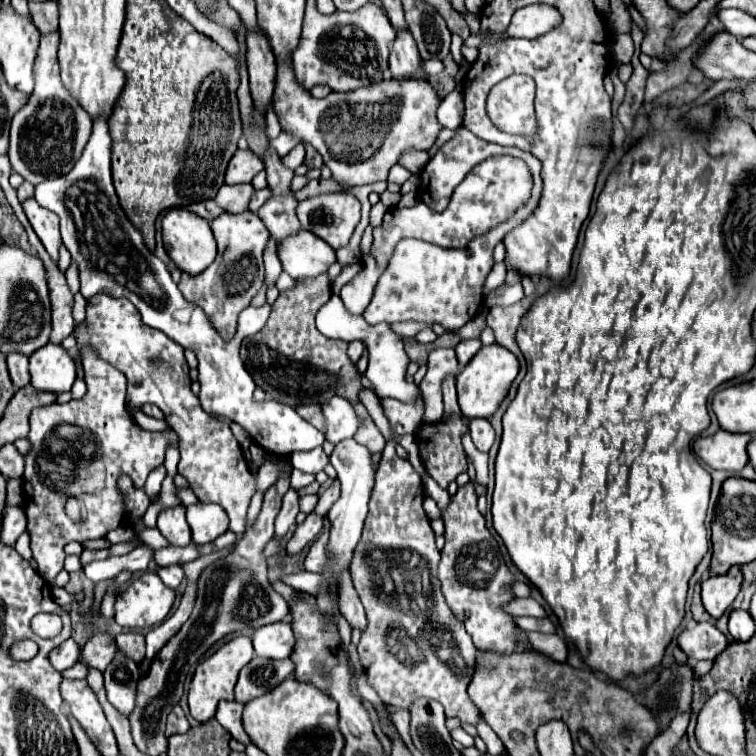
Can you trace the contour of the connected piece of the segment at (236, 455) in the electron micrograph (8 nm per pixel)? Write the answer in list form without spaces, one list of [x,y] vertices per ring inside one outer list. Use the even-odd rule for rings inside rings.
[[[94,294],[86,302],[86,320],[80,322],[72,332],[78,344],[78,354],[74,356],[76,364],[82,364],[82,348],[90,346],[104,362],[112,364],[126,376],[126,410],[130,416],[134,416],[134,410],[146,402],[156,404],[166,414],[168,426],[180,438],[178,472],[190,482],[190,488],[202,502],[220,504],[230,518],[230,530],[234,534],[242,534],[252,494],[258,490],[265,492],[278,480],[278,466],[266,460],[262,475],[250,474],[248,462],[240,450],[238,440],[230,432],[230,426],[206,414],[198,398],[192,394],[184,348],[160,330],[146,326],[138,310],[130,306],[126,298]]]

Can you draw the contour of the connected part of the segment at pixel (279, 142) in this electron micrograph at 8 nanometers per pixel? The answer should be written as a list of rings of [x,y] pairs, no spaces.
[[[278,136],[276,140],[270,140],[270,148],[278,152],[278,156],[286,156],[298,142],[294,142],[294,138],[290,136]]]

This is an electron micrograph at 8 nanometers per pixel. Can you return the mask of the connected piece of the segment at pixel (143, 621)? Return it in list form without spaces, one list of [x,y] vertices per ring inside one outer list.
[[[144,572],[116,596],[116,622],[124,628],[150,628],[160,624],[174,604],[174,590],[158,574]]]

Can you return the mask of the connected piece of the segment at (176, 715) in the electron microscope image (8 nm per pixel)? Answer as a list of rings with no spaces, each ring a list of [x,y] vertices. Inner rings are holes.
[[[174,706],[172,712],[168,714],[166,736],[170,736],[170,734],[182,734],[182,732],[186,732],[186,730],[190,730],[190,724],[188,724],[182,708],[180,708],[180,706]]]

